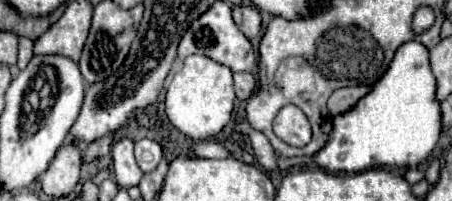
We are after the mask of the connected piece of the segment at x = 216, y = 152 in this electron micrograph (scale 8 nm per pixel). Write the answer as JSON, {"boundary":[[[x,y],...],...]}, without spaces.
{"boundary":[[[197,142],[193,148],[193,156],[199,156],[199,158],[225,158],[231,154],[219,142]]]}

